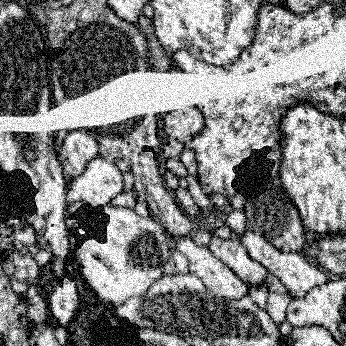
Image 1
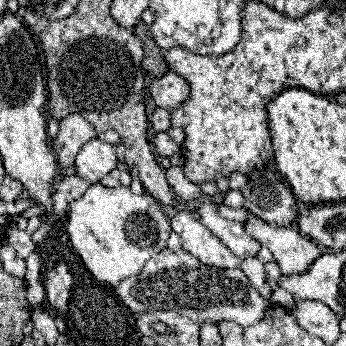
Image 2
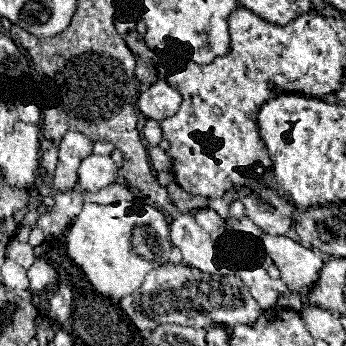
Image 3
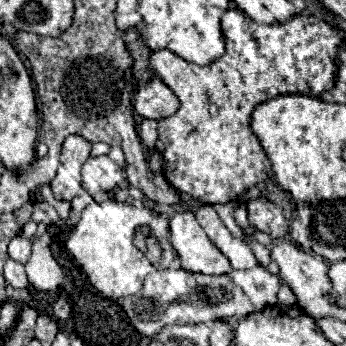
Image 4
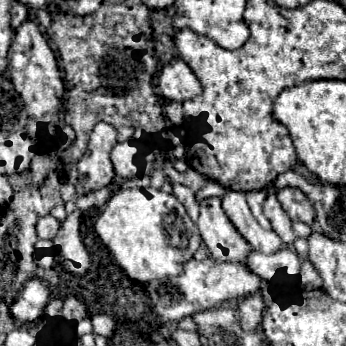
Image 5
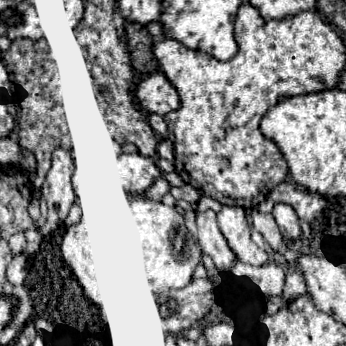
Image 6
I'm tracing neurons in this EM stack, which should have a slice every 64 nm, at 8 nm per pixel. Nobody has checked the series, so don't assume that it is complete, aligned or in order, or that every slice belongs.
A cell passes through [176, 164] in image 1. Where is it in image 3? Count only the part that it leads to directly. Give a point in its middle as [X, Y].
[162, 161]

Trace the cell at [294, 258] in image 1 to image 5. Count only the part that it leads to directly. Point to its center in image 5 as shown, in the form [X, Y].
[340, 264]

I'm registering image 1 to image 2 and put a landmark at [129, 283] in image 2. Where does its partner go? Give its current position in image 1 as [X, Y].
[134, 306]

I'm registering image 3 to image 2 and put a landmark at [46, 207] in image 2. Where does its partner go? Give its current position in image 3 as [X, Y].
[46, 221]

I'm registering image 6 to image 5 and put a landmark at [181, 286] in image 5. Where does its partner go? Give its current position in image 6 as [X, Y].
[181, 298]

